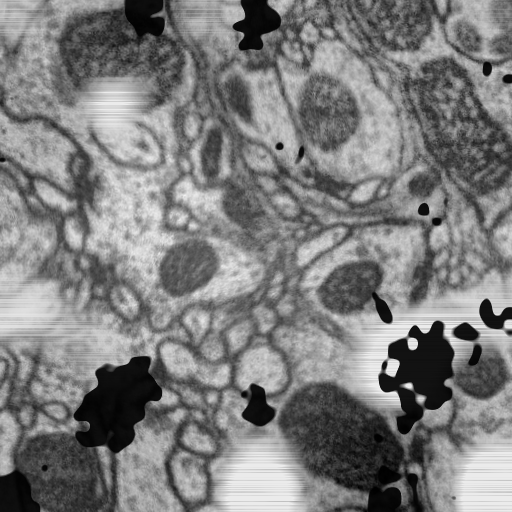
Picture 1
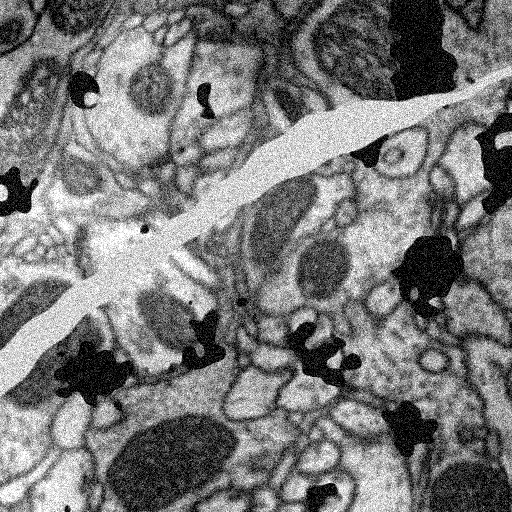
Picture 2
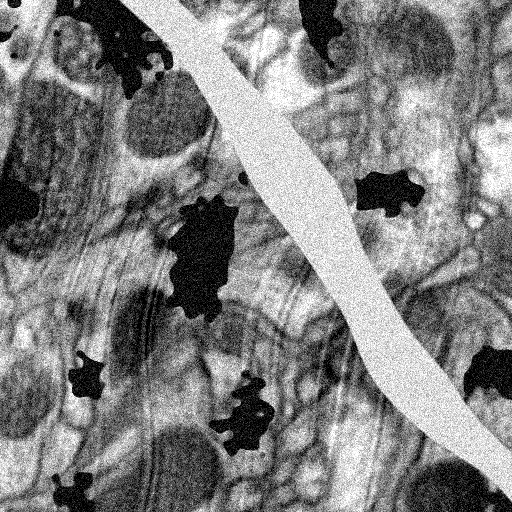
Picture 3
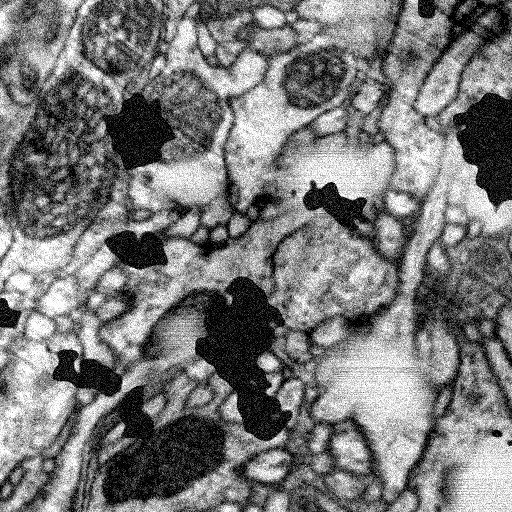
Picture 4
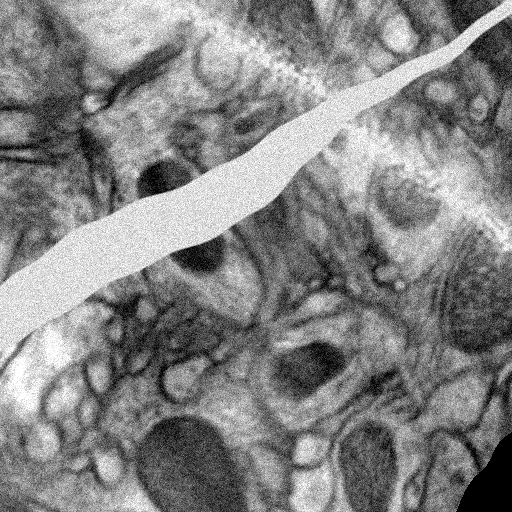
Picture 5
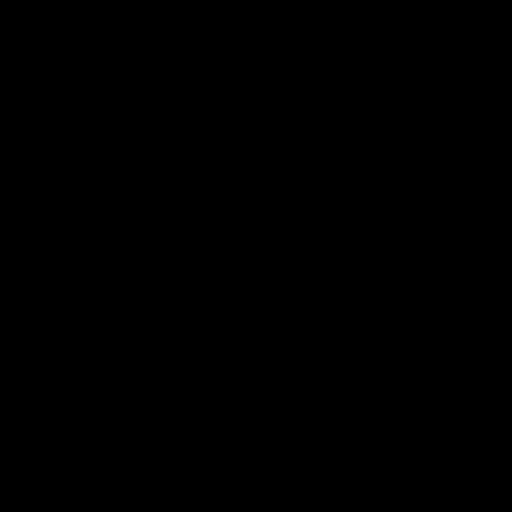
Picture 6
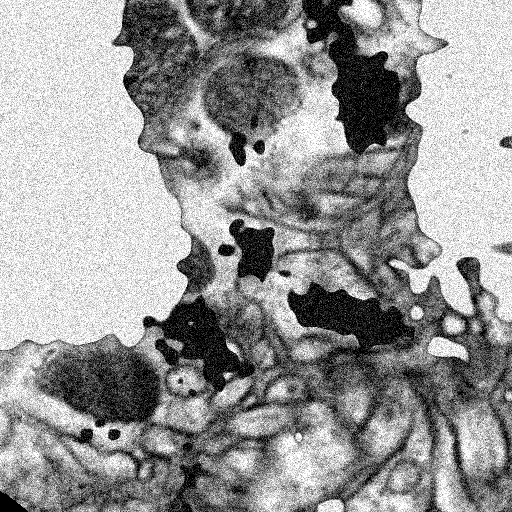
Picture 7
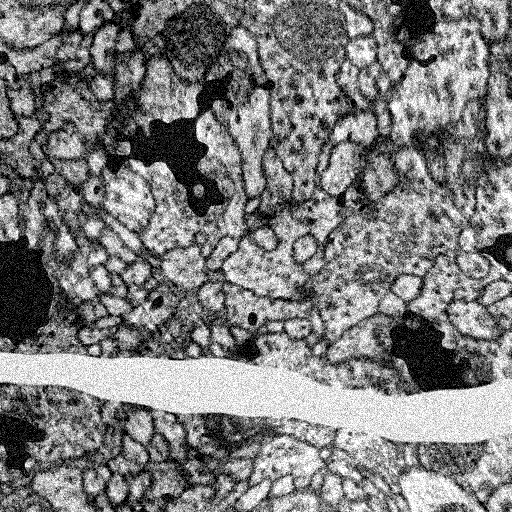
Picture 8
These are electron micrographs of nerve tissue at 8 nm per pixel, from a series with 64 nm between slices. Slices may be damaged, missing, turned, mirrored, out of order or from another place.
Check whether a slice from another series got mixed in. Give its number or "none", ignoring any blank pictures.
8

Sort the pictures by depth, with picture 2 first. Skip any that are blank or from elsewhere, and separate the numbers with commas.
2, 1, 5, 3, 7, 4

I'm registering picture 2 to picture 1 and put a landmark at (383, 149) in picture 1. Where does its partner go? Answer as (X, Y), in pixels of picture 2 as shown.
(108, 135)

